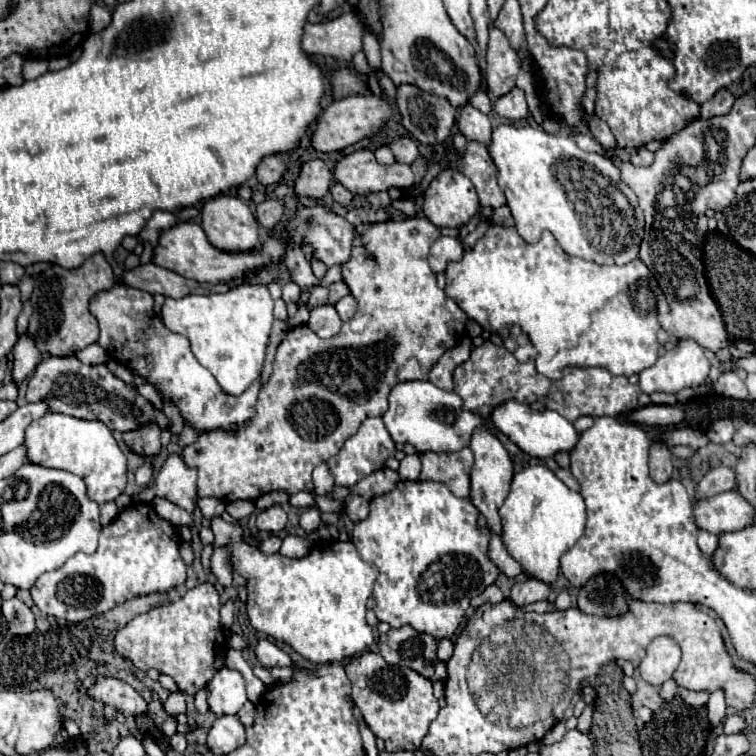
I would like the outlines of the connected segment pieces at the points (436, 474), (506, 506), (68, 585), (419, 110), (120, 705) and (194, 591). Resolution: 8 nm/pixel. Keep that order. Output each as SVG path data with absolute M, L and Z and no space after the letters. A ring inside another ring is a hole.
M463 448L453 454L425 452L421 454L423 474L419 480L445 482L449 490L459 498L469 498L469 472L471 472L471 450Z
M525 466L513 474L509 494L499 508L503 520L503 544L507 552L523 566L525 574L543 582L555 582L559 558L569 550L585 530L585 502L579 492L569 490L547 466Z
M133 504L101 530L95 554L75 554L53 574L43 574L33 590L35 606L55 618L81 622L91 616L149 592L167 592L185 582L185 562L179 556L179 534L175 526L163 520L149 504Z
M401 84L395 94L401 122L421 144L443 144L455 128L455 108L447 98L429 94L417 86Z
M105 678L101 682L97 682L89 694L95 700L101 700L103 704L113 706L115 710L119 710L125 716L137 716L137 714L145 714L147 710L147 702L141 698L141 694L137 690L133 690L129 684L115 680L115 678Z
M203 582L187 590L177 602L157 606L133 618L117 632L115 650L145 672L157 670L159 674L171 676L181 692L193 696L197 690L205 688L209 678L225 664L227 638L223 634L219 610L219 592L211 582Z

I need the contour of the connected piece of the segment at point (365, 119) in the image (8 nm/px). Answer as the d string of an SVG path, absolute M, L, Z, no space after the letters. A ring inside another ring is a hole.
M347 96L347 98L335 100L319 114L319 118L315 122L315 130L311 134L311 146L317 152L343 150L351 144L361 142L375 128L383 128L389 114L391 114L391 110L389 110L387 100L379 100L375 96Z

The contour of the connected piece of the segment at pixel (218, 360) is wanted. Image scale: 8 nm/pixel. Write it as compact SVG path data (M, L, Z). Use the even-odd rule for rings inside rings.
M241 284L235 290L229 290L225 294L209 294L209 296L185 296L181 300L165 298L161 318L165 328L171 332L177 332L185 336L191 342L193 356L215 376L219 386L229 396L243 394L253 380L261 376L263 362L265 362L265 348L269 344L269 330L273 324L273 300L269 296L269 290L261 284Z

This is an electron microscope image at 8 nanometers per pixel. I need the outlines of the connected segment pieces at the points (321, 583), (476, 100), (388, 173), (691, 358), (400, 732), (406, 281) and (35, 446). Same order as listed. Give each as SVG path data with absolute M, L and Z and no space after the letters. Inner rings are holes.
M219 516L211 520L211 530L215 532L213 544L231 550L233 568L247 580L247 614L253 628L289 644L315 664L341 662L363 652L373 642L373 630L365 622L365 604L379 570L359 556L351 540L323 544L305 558L287 558L263 554L259 548L243 544L241 526L227 524Z
M481 88L471 96L471 100L469 100L477 110L481 110L483 114L489 114L489 110L491 110L491 100L489 100L489 94L487 92L483 92Z
M367 148L343 156L335 164L333 176L339 184L351 190L351 194L359 194L359 196L365 196L367 192L387 190L391 186L405 190L415 182L411 166L405 164L405 168L381 168L373 152Z
M691 338L679 340L673 350L667 350L663 356L657 358L657 362L651 368L645 368L639 374L639 388L645 394L653 394L653 392L671 392L671 394L675 394L681 388L697 388L697 386L705 384L707 378L709 378L709 370L711 370L711 364L705 356L703 346L699 346Z
M363 652L345 664L347 678L353 684L353 702L363 714L371 732L385 742L387 752L417 750L427 734L429 722L437 718L439 704L433 696L431 680L405 666L387 664L381 654Z
M419 216L399 222L377 222L355 236L351 258L343 264L343 282L357 300L357 314L353 320L343 322L341 332L329 340L321 340L309 326L289 330L277 346L273 372L267 384L259 390L255 416L233 432L223 428L203 432L197 442L183 448L183 460L187 466L197 470L199 498L213 496L223 502L255 502L259 496L273 490L297 494L299 490L309 488L311 472L317 464L327 462L333 454L337 454L345 440L359 430L359 424L369 414L383 416L387 410L387 394L395 384L429 378L433 364L449 346L455 344L457 330L465 330L467 322L467 314L445 296L427 264L429 248L439 236L439 228ZM303 364L319 364L319 382L303 376Z
M45 414L27 426L23 444L27 448L27 462L61 468L81 476L87 484L87 496L97 504L111 502L125 490L127 462L113 432L103 422L79 420L65 414Z

